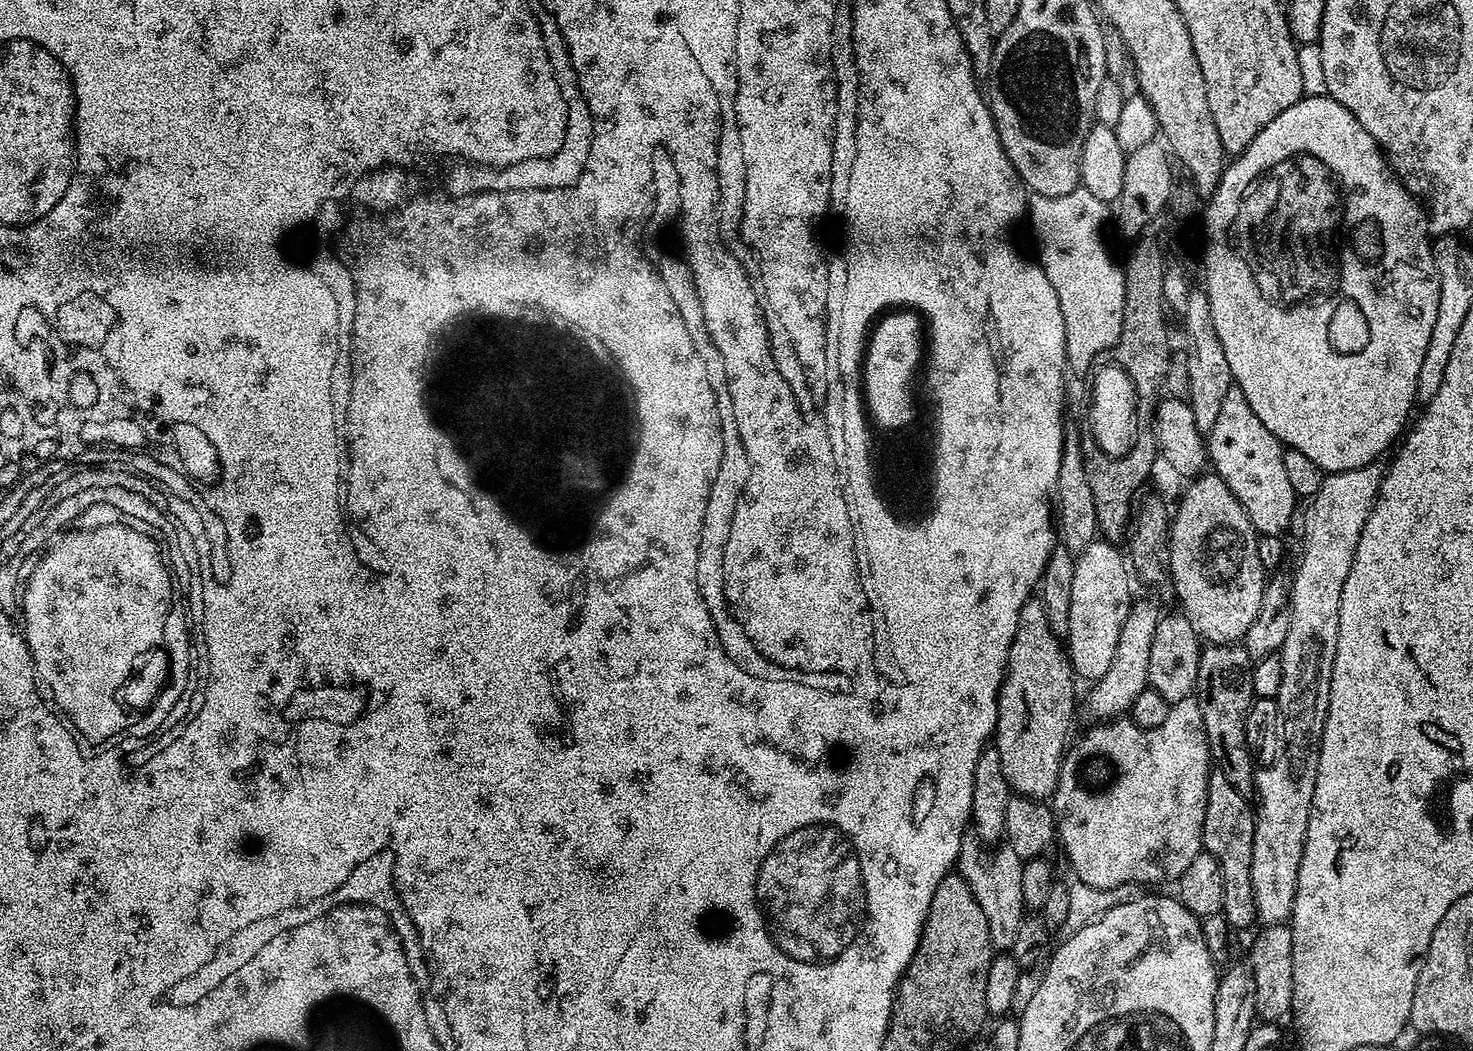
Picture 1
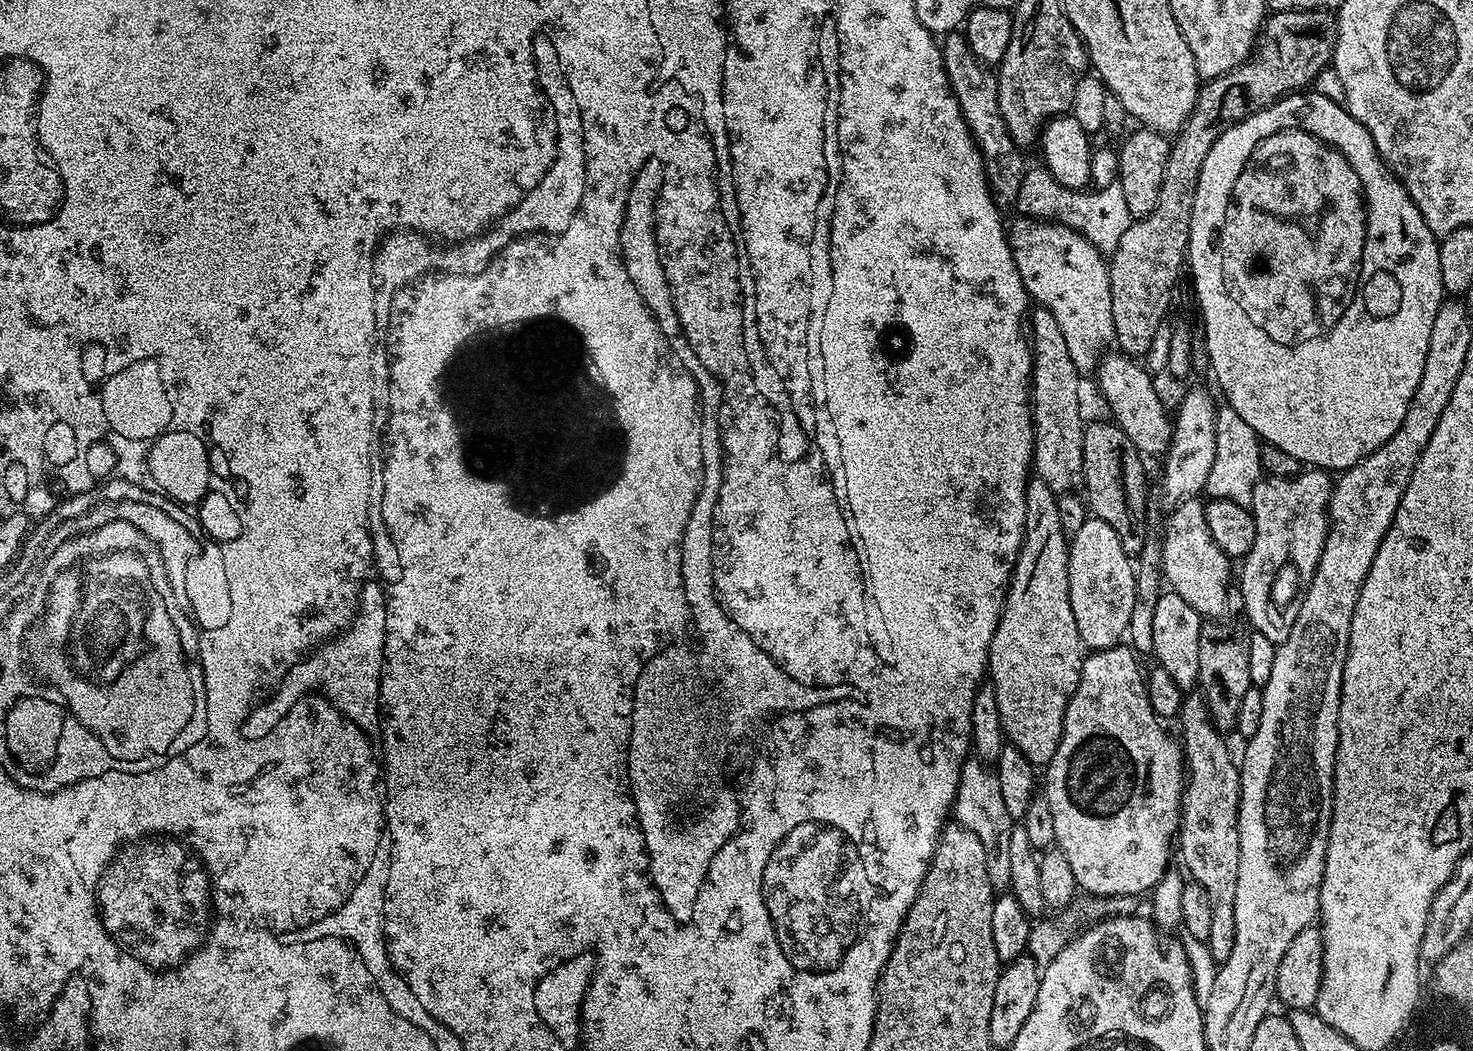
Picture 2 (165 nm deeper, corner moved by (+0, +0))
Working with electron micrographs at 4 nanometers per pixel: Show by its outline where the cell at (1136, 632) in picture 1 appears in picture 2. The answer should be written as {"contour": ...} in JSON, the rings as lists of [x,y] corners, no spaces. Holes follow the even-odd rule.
{"contour":[[[1192,388],[1181,398],[1180,410],[1174,414],[1172,441],[1162,462],[1165,509],[1171,510],[1182,502],[1197,499],[1207,489],[1214,454],[1218,450],[1217,407],[1218,401],[1204,388]]]}

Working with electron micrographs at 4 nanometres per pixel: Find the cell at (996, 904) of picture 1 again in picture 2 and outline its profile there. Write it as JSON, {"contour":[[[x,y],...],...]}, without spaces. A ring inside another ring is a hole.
{"contour":[[[975,759],[965,760],[960,771],[960,781],[954,805],[955,823],[966,826],[986,846],[986,866],[993,889],[1004,890],[1011,885],[1010,878],[1010,834],[1014,827],[1012,816],[1002,799],[1002,786],[998,786],[995,771],[989,765]]]}

